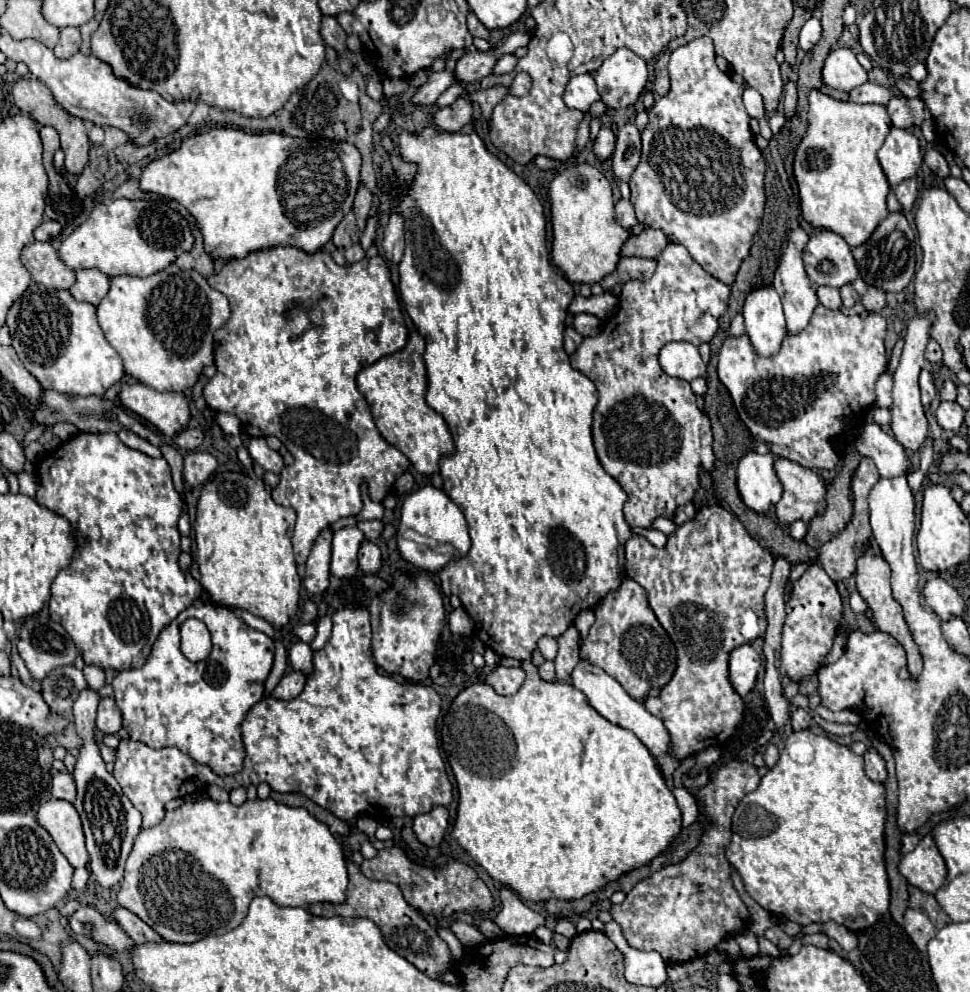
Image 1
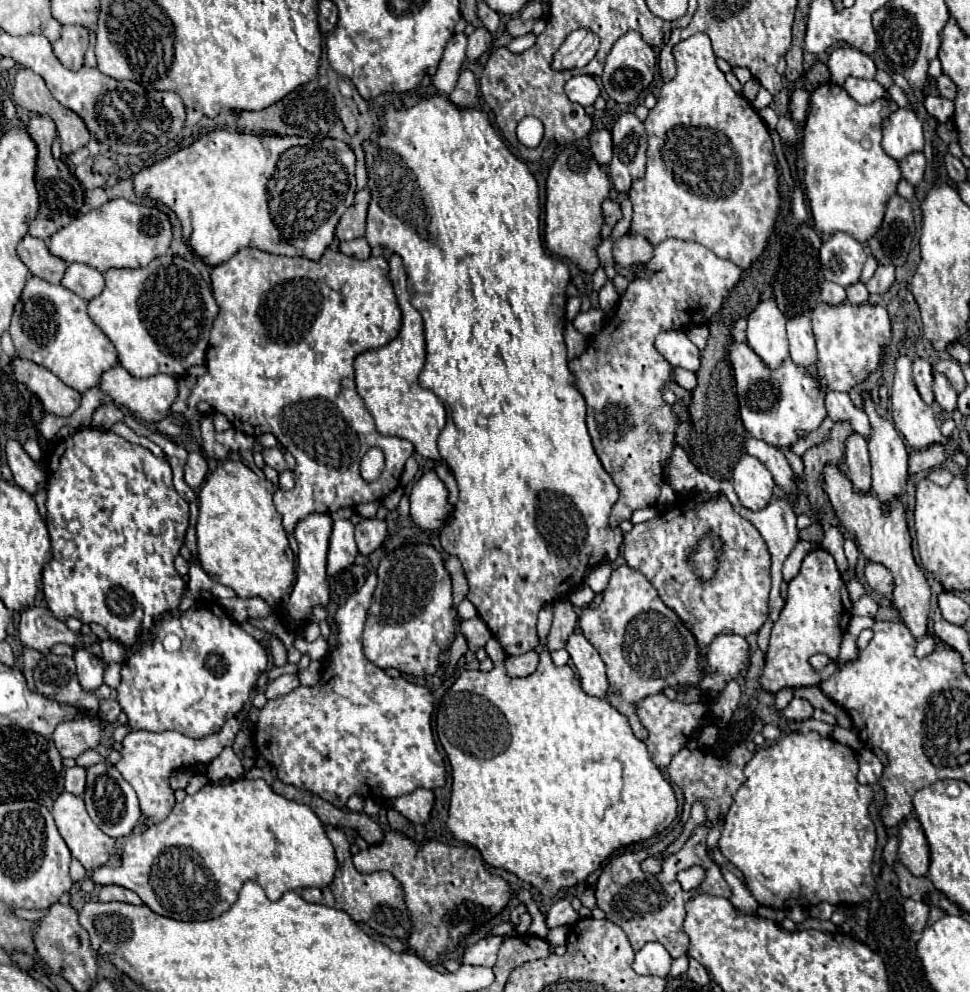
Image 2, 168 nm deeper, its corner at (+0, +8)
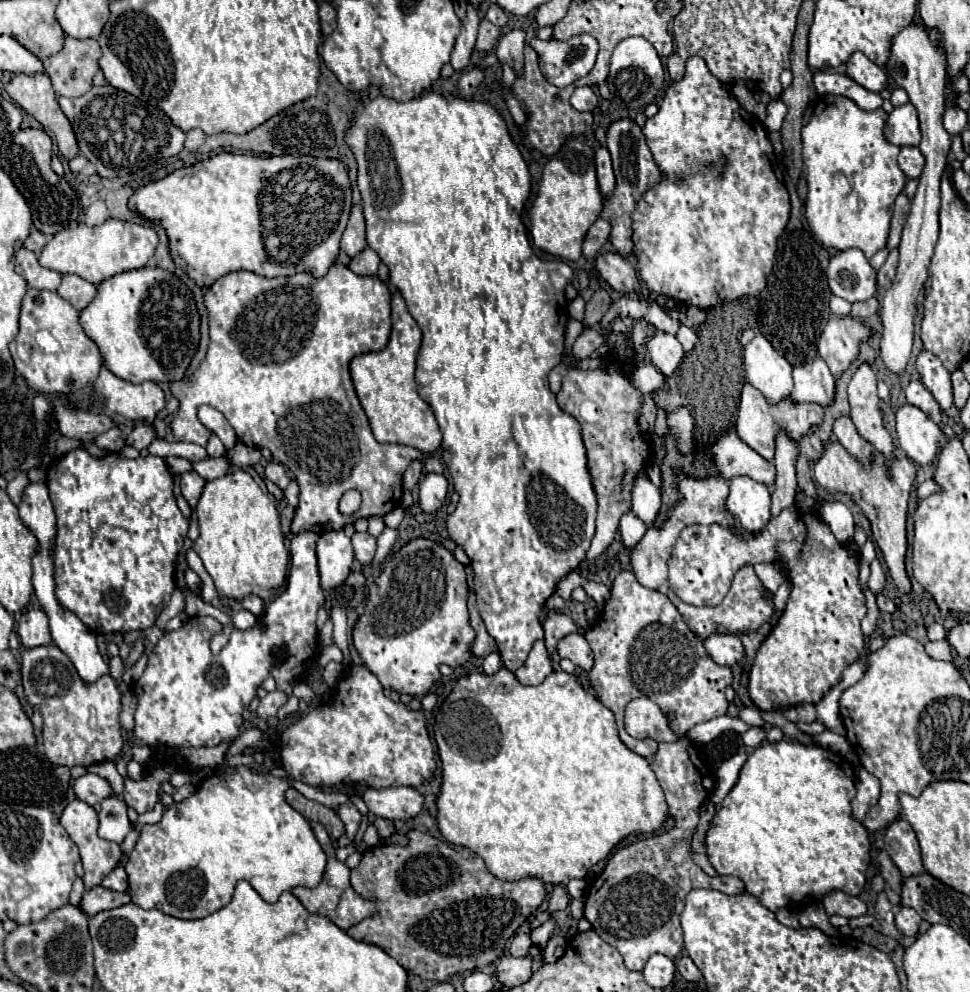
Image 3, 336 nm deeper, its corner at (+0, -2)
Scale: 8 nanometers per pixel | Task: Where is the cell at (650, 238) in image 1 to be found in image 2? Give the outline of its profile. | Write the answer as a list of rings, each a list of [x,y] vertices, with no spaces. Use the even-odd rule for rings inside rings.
[[[626,234],[614,242],[614,262],[622,268],[648,262],[652,258],[652,244],[642,236]]]

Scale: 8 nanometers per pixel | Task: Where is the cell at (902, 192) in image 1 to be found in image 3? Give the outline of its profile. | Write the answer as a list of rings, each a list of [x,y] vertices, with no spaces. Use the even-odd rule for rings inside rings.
[[[900,148],[900,154],[898,154],[898,166],[900,170],[906,174],[906,178],[920,178],[922,170],[924,170],[924,156],[920,154],[918,148]]]

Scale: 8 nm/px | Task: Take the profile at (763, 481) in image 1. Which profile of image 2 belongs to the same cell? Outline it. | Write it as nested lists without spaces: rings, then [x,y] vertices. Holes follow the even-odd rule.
[[[744,454],[736,464],[732,472],[732,482],[740,504],[748,510],[762,510],[772,498],[772,474],[764,468],[760,460],[748,454]]]

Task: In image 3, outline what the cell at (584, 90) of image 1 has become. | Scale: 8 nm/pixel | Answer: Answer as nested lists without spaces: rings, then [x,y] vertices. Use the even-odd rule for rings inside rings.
[[[590,86],[584,88],[576,88],[570,96],[570,104],[580,110],[580,112],[592,112],[598,104],[598,96],[594,94],[594,90]]]

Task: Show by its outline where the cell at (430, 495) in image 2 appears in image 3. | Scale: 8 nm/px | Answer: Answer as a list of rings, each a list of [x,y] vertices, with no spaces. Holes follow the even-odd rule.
[[[426,474],[420,482],[418,506],[424,514],[438,512],[448,494],[448,480],[442,474]]]

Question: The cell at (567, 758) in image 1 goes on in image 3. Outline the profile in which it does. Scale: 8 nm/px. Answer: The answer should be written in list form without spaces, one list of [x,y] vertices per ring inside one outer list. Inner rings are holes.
[[[500,668],[496,674],[470,674],[456,682],[450,696],[444,700],[436,714],[434,724],[434,738],[438,744],[438,754],[442,760],[442,788],[438,796],[438,828],[442,836],[456,844],[470,848],[476,852],[484,862],[486,868],[498,878],[498,880],[524,880],[524,878],[540,878],[546,884],[568,884],[574,878],[584,878],[586,872],[604,860],[624,838],[638,836],[638,834],[656,834],[670,818],[668,802],[664,798],[664,792],[654,778],[654,772],[646,758],[626,748],[626,744],[618,738],[618,730],[614,724],[614,714],[602,706],[602,702],[588,694],[576,680],[574,674],[568,674],[564,670],[554,670],[542,684],[538,686],[524,686],[516,682],[516,676],[508,668]]]

